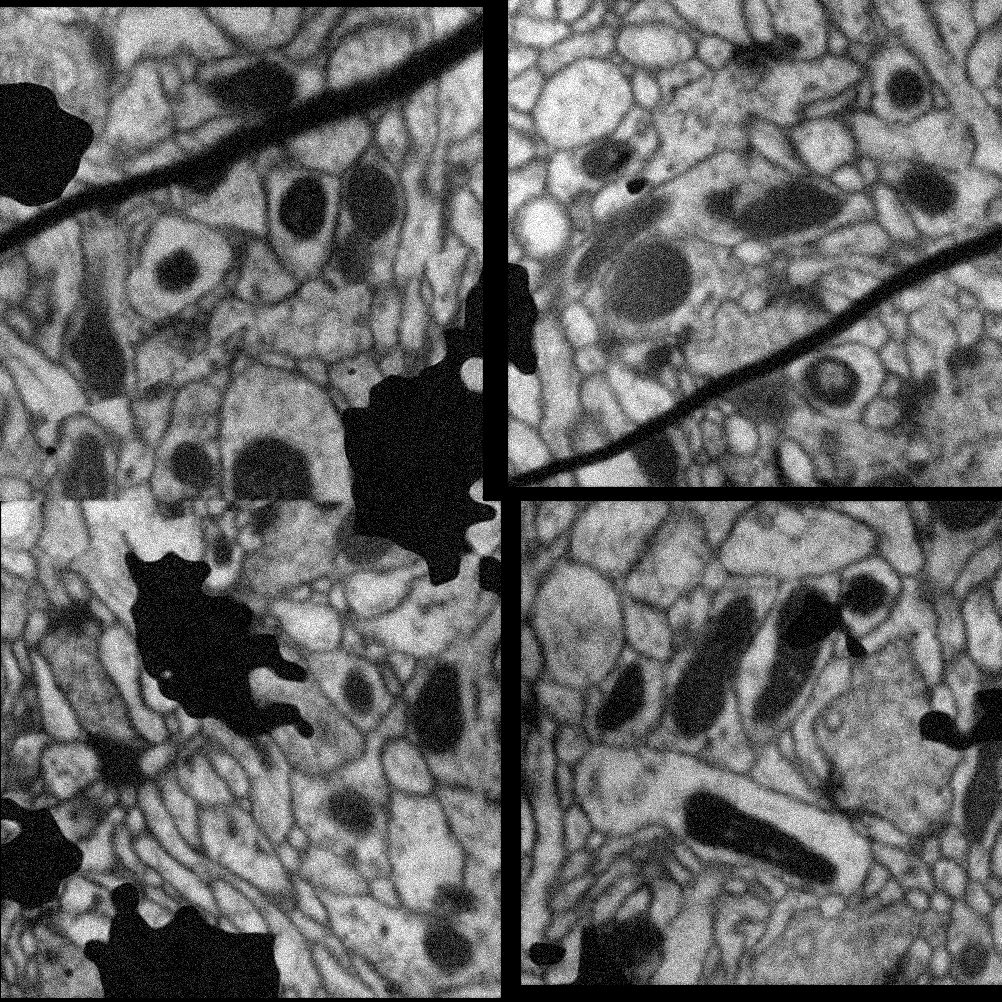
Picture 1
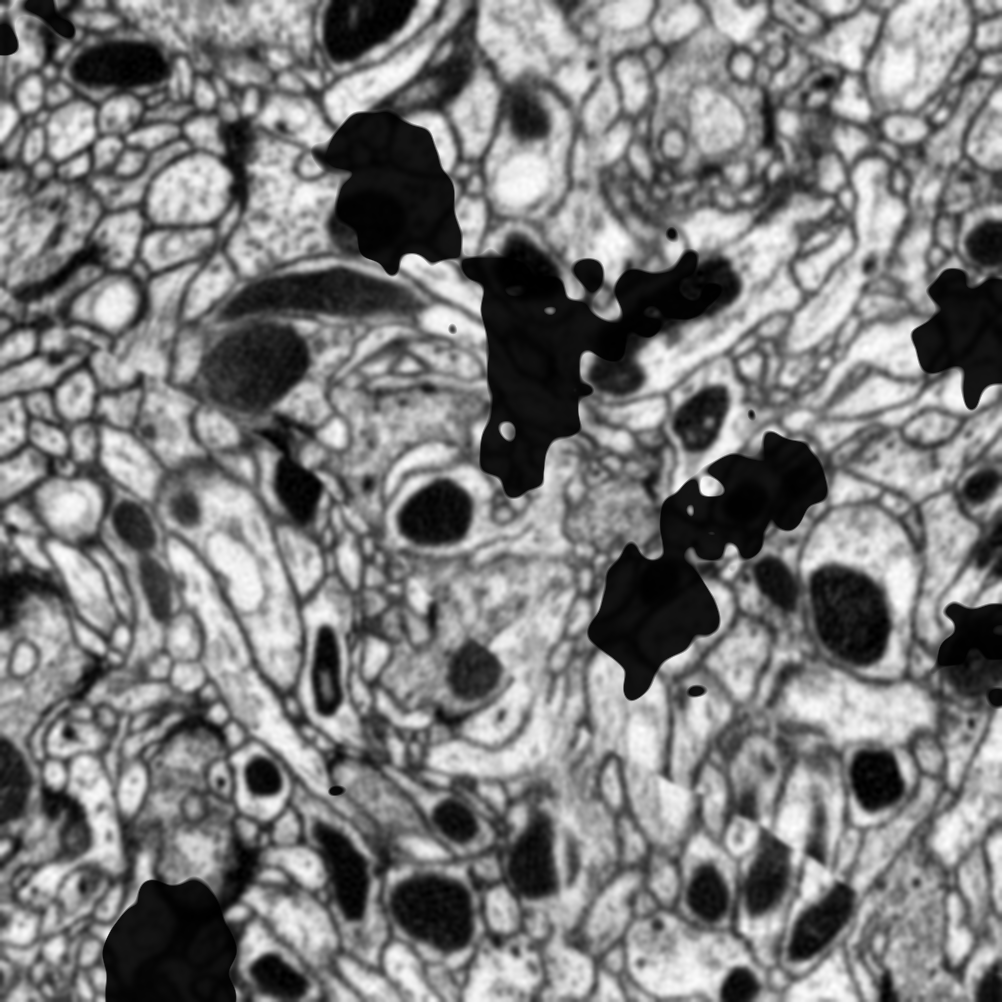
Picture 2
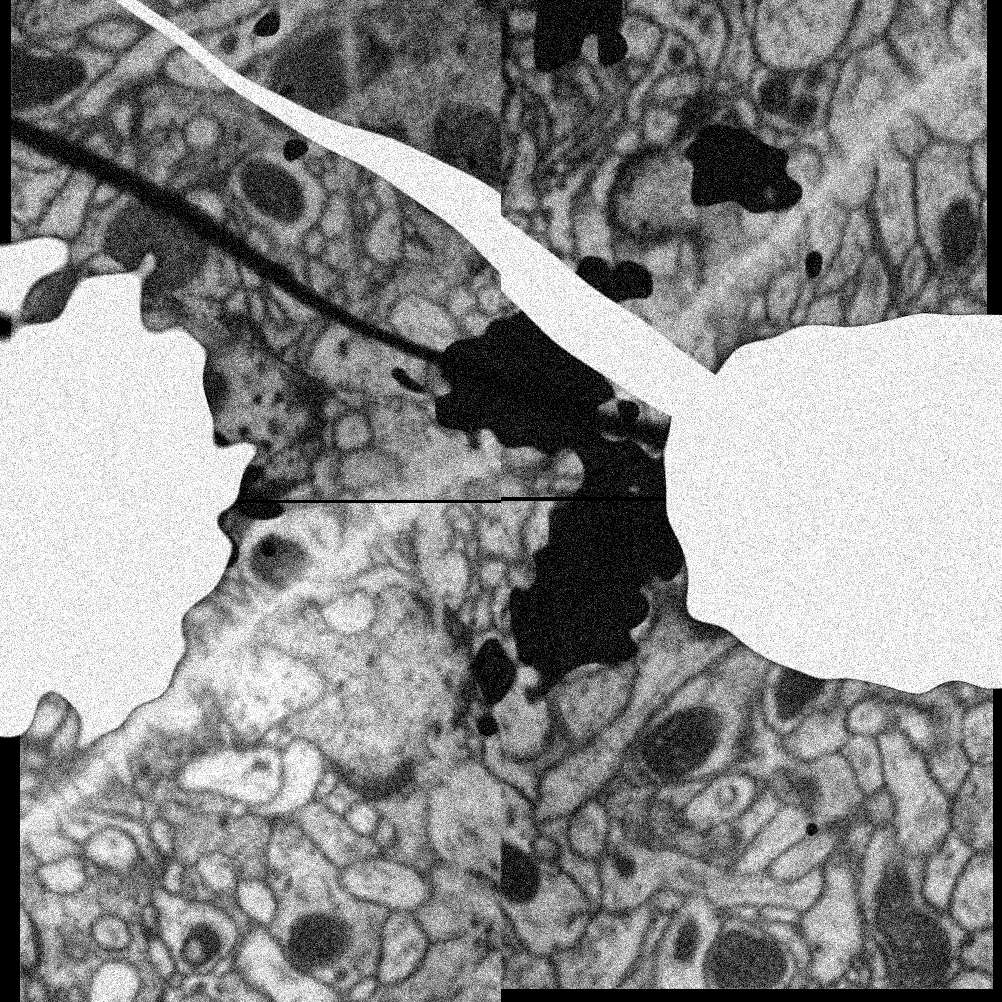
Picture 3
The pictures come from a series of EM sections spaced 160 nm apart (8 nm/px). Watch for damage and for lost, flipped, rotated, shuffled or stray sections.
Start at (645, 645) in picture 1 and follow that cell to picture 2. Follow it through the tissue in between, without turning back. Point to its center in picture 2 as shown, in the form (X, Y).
(745, 830)

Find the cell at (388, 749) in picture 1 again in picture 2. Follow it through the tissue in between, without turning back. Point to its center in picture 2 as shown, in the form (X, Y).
(501, 911)

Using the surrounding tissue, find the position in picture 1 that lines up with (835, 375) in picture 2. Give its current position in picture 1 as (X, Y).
(163, 236)

